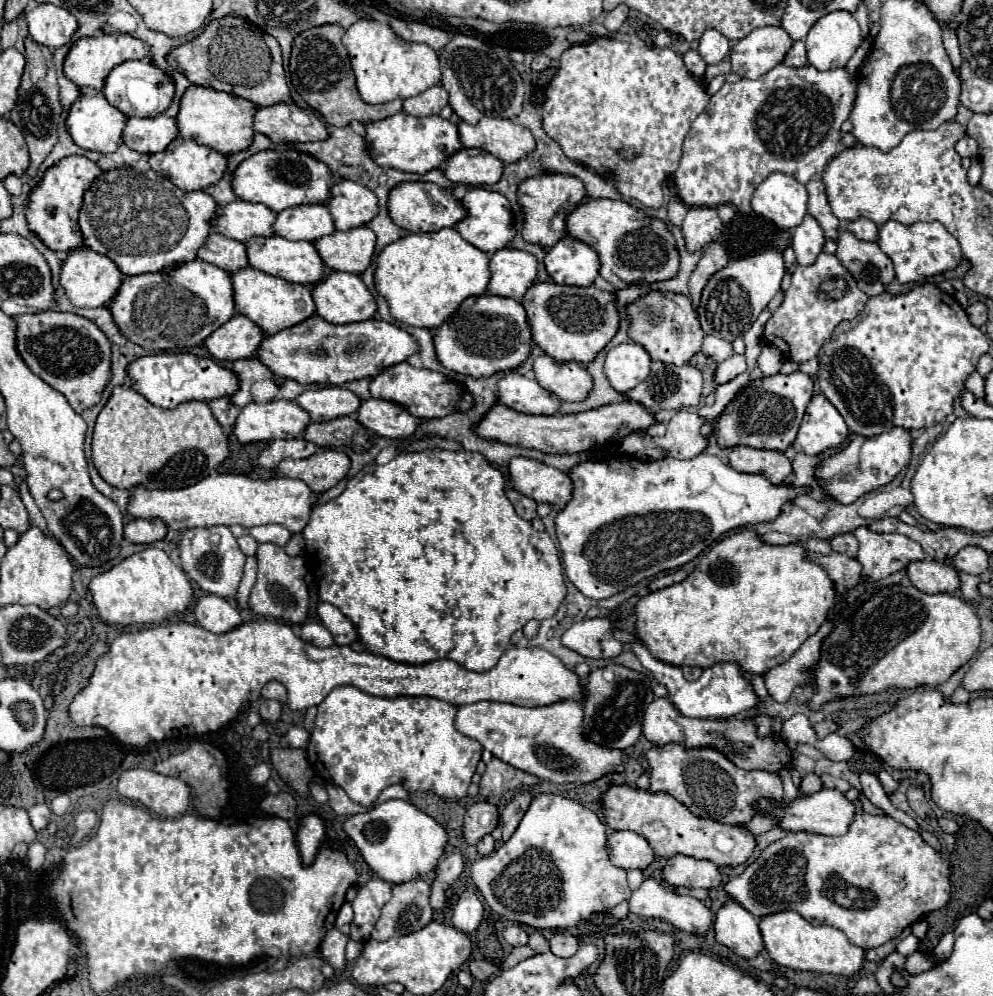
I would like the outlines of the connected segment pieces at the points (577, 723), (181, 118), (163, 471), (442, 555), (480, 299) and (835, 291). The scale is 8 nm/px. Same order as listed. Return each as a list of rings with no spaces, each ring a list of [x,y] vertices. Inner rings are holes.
[[[575,700],[555,702],[555,704],[539,706],[539,708],[525,708],[525,706],[503,704],[503,702],[475,702],[475,704],[467,704],[467,706],[465,706],[465,704],[463,704],[463,706],[457,706],[457,714],[455,714],[455,728],[457,728],[461,734],[465,734],[465,736],[469,736],[469,738],[473,738],[473,740],[477,740],[477,742],[481,742],[483,748],[487,748],[487,750],[489,750],[493,756],[497,756],[499,760],[503,760],[503,762],[507,762],[507,764],[519,768],[519,770],[525,770],[525,772],[537,776],[539,780],[547,780],[547,782],[551,782],[551,784],[591,784],[591,782],[595,782],[595,780],[599,780],[599,778],[603,778],[603,776],[607,776],[607,774],[625,772],[625,758],[629,756],[629,752],[627,752],[627,750],[617,752],[617,748],[601,748],[599,744],[589,742],[589,740],[585,738],[585,728],[581,728],[581,724],[583,724],[583,706],[581,706],[579,702],[575,702]]]
[[[191,84],[179,100],[179,112],[175,120],[181,138],[195,140],[197,144],[203,144],[227,156],[249,148],[249,144],[253,142],[253,112],[255,104],[245,98]]]
[[[115,386],[95,422],[93,464],[97,472],[101,474],[101,478],[115,488],[131,490],[137,484],[143,484],[151,490],[153,488],[185,488],[209,476],[209,472],[217,468],[227,458],[227,454],[229,454],[227,438],[219,422],[211,414],[207,402],[199,402],[199,400],[183,402],[177,408],[165,410],[165,408],[153,406],[149,400],[145,400],[139,392],[135,392],[129,386]]]
[[[431,448],[421,452],[399,454],[387,464],[369,464],[347,482],[343,494],[329,500],[327,504],[313,508],[311,520],[303,530],[303,538],[305,538],[305,556],[319,582],[319,598],[323,602],[337,606],[355,624],[359,632],[359,640],[365,644],[365,648],[371,654],[379,654],[395,662],[427,664],[433,660],[447,658],[459,662],[461,666],[473,672],[491,670],[499,662],[501,654],[507,650],[513,632],[523,628],[531,618],[545,620],[553,616],[567,594],[559,552],[553,540],[549,538],[547,532],[533,530],[531,522],[515,514],[513,504],[505,496],[503,472],[493,464],[489,464],[489,460],[485,460],[485,456],[481,456],[479,452]]]
[[[481,294],[469,296],[433,334],[437,360],[459,374],[473,378],[493,376],[495,372],[515,370],[531,352],[531,328],[525,308],[513,298]]]
[[[821,252],[811,266],[797,266],[793,272],[791,288],[785,292],[783,304],[771,314],[763,328],[767,344],[783,352],[785,358],[803,364],[817,356],[819,348],[831,338],[835,326],[841,320],[855,318],[867,302],[865,292],[857,288],[857,282],[835,254]]]

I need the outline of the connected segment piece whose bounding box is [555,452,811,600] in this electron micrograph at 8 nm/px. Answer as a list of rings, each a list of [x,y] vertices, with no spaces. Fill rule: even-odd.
[[[707,452],[693,460],[665,458],[643,462],[633,456],[603,462],[589,460],[577,464],[571,470],[571,478],[575,484],[573,498],[557,514],[555,528],[567,578],[577,586],[579,592],[595,600],[609,598],[663,570],[681,568],[705,552],[725,532],[749,524],[773,522],[785,504],[793,502],[801,494],[811,492],[809,486],[771,484],[763,474],[737,472]]]

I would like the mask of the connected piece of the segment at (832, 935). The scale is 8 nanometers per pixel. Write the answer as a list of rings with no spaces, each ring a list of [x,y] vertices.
[[[779,912],[759,918],[759,928],[763,934],[765,950],[769,956],[785,968],[817,972],[817,974],[839,974],[853,976],[863,968],[865,950],[849,944],[845,934],[833,926],[813,926],[797,912]]]

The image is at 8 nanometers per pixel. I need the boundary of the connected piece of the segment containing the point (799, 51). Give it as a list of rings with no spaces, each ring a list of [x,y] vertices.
[[[793,42],[791,50],[787,52],[785,60],[783,60],[787,66],[807,66],[807,56],[805,56],[805,44],[803,42]]]

